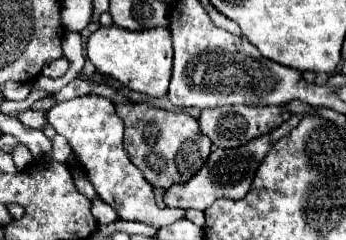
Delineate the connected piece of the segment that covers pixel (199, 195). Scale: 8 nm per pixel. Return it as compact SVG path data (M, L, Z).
M265 133L241 147L235 149L213 149L201 171L189 181L181 185L173 185L165 191L165 205L167 207L179 207L179 209L201 209L205 211L207 207L213 205L213 201L227 197L227 199L241 199L247 195L251 181L255 177L257 167L261 165L261 159L267 157L269 149L273 149L271 133Z

